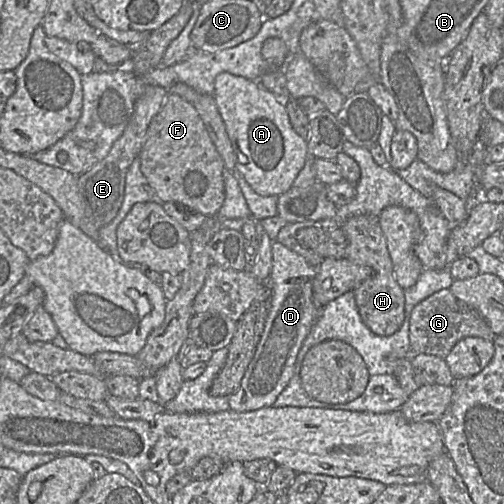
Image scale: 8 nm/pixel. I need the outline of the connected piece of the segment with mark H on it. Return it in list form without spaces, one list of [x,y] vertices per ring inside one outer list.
[[[357,215],[348,218],[340,227],[347,238],[344,258],[373,270],[370,278],[353,290],[359,314],[366,326],[375,334],[390,336],[397,332],[405,319],[404,289],[397,283],[387,242],[379,224],[379,217]]]

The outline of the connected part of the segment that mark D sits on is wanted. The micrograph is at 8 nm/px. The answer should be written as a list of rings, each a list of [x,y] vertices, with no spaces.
[[[273,240],[271,245],[272,268],[269,279],[265,282],[269,284],[272,292],[270,309],[255,354],[240,387],[228,397],[229,409],[236,412],[273,406],[292,378],[297,355],[322,309],[313,301],[313,280],[317,267],[276,240]]]

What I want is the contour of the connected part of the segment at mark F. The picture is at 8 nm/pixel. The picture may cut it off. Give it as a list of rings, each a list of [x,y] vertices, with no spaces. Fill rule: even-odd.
[[[168,91],[162,107],[149,124],[139,158],[141,172],[163,202],[181,204],[188,212],[197,212],[206,217],[217,216],[225,199],[224,162],[197,110],[188,101]]]

